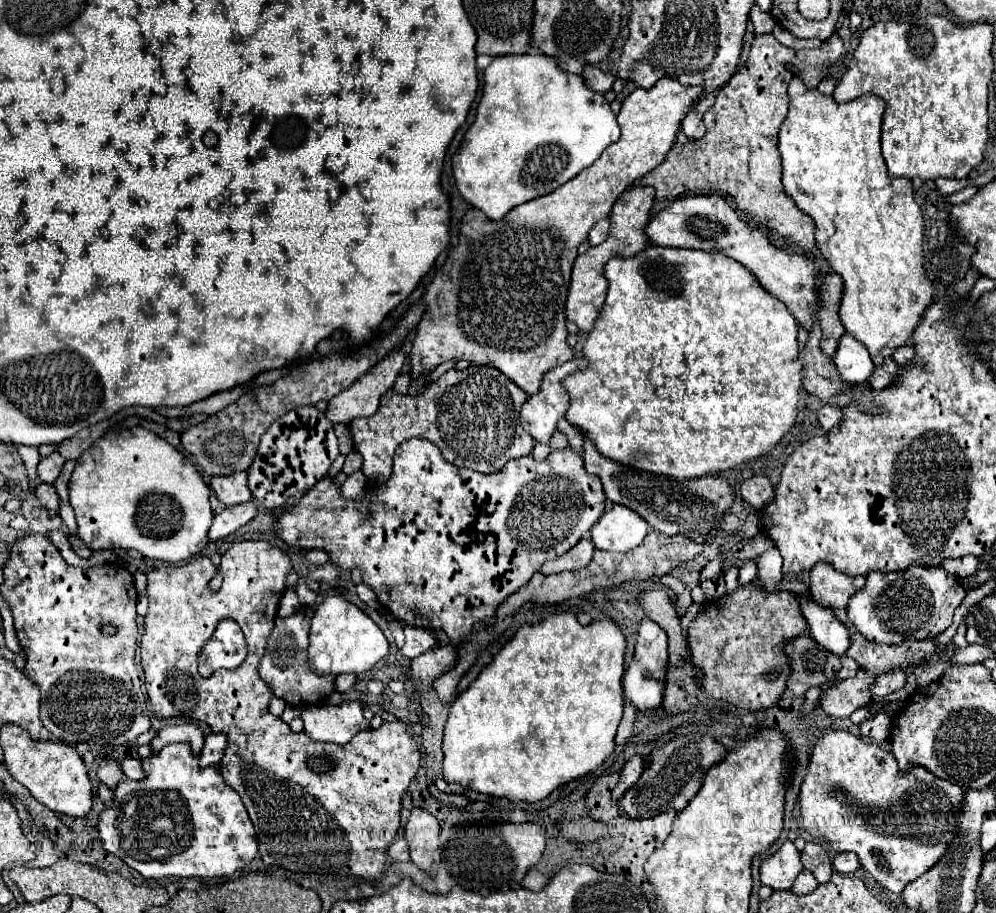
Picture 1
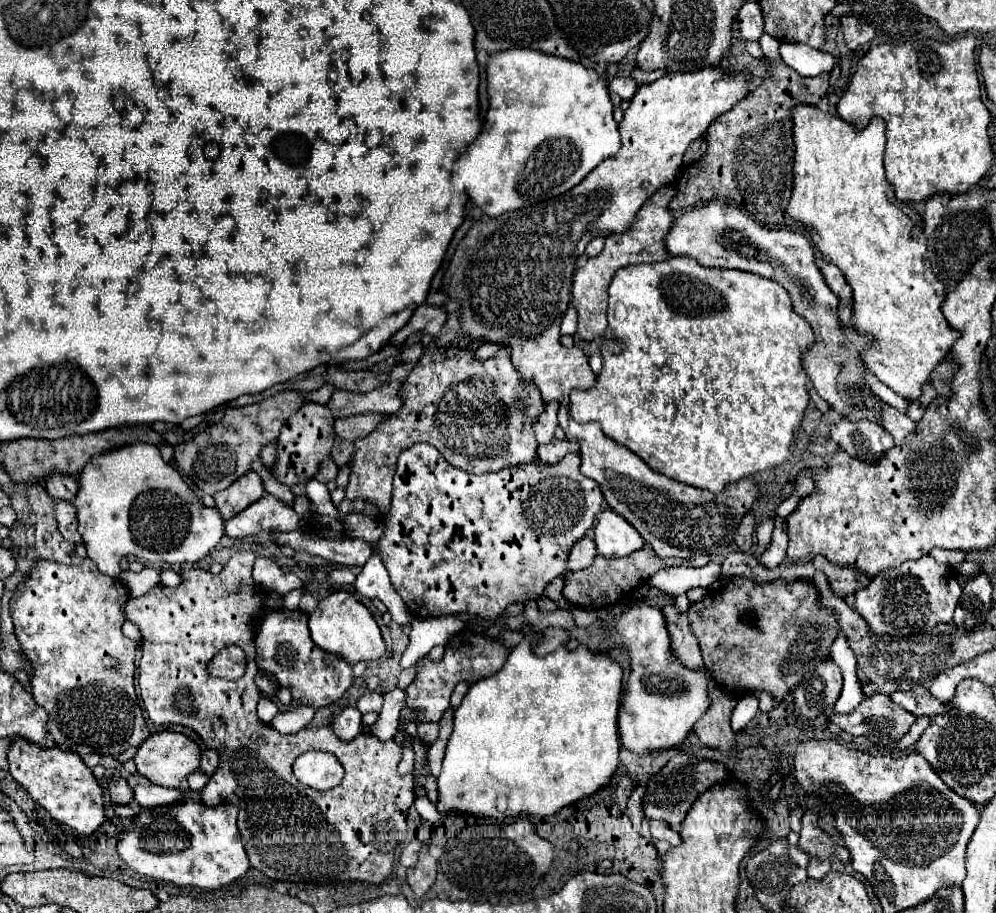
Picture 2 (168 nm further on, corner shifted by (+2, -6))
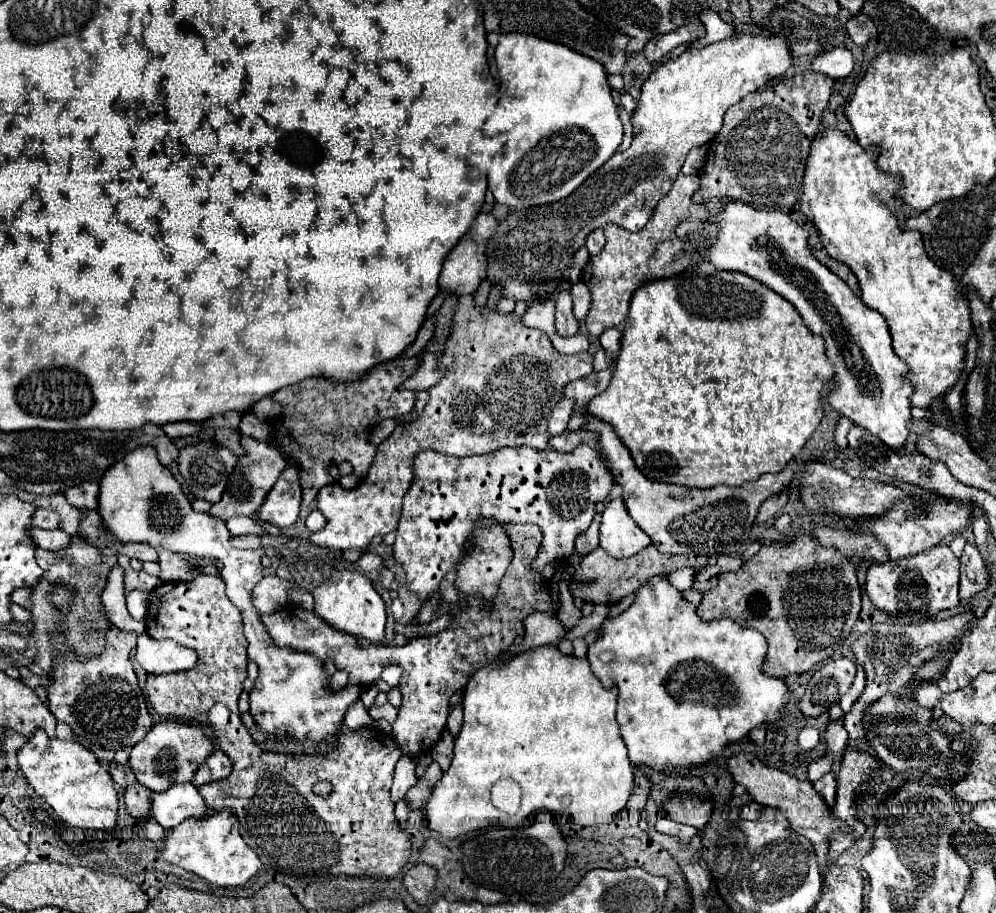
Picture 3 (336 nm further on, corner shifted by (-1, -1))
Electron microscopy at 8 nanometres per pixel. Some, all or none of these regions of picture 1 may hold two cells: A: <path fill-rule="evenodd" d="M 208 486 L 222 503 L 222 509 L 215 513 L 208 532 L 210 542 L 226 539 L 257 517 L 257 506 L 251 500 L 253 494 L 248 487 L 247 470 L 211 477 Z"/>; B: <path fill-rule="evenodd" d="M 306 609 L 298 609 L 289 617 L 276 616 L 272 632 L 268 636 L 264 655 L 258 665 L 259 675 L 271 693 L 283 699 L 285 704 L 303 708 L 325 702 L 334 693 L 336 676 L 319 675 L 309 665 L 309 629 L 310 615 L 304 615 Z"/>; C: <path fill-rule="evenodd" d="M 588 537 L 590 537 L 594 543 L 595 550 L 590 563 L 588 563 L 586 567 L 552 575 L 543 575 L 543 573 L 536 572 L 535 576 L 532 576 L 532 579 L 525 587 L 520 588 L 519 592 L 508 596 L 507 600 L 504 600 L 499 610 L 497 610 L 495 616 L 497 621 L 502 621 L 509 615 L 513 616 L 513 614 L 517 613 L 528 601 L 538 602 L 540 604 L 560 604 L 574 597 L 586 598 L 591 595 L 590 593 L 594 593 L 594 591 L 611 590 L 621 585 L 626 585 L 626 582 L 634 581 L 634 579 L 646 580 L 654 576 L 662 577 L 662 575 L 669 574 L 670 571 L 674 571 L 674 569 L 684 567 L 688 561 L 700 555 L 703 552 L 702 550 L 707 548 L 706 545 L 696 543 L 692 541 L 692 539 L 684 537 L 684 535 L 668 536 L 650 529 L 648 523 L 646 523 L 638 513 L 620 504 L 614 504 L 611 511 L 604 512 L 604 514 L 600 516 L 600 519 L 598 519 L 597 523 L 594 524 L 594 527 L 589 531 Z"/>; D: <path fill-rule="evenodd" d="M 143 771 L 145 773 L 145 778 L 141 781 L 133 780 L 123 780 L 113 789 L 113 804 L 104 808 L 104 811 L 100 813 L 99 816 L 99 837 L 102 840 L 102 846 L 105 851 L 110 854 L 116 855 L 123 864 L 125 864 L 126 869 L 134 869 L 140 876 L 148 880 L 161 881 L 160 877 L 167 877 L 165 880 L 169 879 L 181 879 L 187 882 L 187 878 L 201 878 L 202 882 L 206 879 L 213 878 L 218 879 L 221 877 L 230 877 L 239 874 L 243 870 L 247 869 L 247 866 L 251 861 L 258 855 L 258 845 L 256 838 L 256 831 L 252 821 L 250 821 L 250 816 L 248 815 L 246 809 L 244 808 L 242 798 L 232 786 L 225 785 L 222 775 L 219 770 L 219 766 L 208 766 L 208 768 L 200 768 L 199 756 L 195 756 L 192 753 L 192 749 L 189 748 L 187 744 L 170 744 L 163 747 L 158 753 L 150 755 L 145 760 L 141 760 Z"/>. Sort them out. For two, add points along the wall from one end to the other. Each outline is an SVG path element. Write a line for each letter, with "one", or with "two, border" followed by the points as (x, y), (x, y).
A: two, border (251, 500), (236, 504), (222, 507)
B: one
C: two, border (650, 529), (643, 539), (630, 551), (620, 552), (595, 549)
D: one

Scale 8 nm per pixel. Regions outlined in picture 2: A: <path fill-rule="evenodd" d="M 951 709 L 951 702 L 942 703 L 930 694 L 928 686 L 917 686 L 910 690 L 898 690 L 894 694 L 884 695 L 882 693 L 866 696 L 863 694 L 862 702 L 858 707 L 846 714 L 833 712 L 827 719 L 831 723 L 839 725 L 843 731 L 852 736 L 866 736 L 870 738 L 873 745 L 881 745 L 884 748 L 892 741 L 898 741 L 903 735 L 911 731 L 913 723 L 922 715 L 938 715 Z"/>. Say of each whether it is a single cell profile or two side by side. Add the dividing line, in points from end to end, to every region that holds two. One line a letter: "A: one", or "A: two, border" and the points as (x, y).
A: two, border (888, 696), (902, 706), (916, 718)

